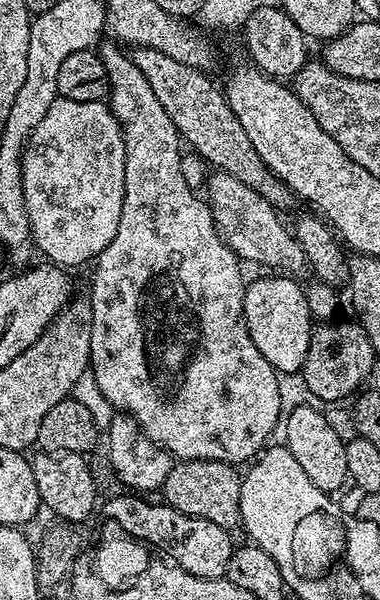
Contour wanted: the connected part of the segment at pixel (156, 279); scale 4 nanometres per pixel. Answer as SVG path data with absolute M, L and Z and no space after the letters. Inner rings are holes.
M110 41L100 42L97 47L97 54L101 57L101 61L105 65L105 69L109 73L109 81L111 82L111 93L109 96L109 106L111 112L114 113L116 121L120 127L123 128L123 140L125 141L125 151L127 153L127 161L125 163L125 201L121 205L121 225L117 225L117 233L113 233L113 241L109 241L106 249L99 254L95 267L95 280L91 283L91 292L89 298L91 300L91 308L93 309L93 325L91 326L91 362L89 364L89 371L94 376L96 385L100 387L101 393L105 395L109 402L111 402L114 410L119 413L126 413L131 415L139 423L140 429L156 443L157 446L163 447L174 457L176 460L182 461L185 459L204 459L205 461L221 461L222 463L230 463L232 465L243 465L248 461L254 460L256 456L264 450L267 438L272 433L274 427L278 423L278 413L281 412L281 393L278 391L279 375L273 365L269 365L269 361L265 361L265 357L261 357L260 351L257 350L257 345L253 345L253 337L249 337L249 329L245 325L245 317L243 316L243 292L245 290L245 278L243 279L243 271L241 260L239 256L233 253L233 249L229 249L229 245L221 238L218 229L215 227L213 213L211 212L211 204L207 202L202 194L195 195L193 188L187 184L187 175L183 172L183 155L179 152L181 148L181 136L177 125L173 125L173 120L169 118L169 113L165 113L164 106L161 101L157 101L156 94L153 93L152 86L149 81L145 79L145 73L141 73L141 69L137 69L137 65L132 61L130 54L118 42Z

